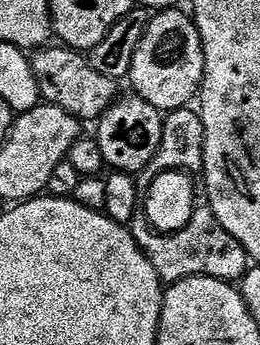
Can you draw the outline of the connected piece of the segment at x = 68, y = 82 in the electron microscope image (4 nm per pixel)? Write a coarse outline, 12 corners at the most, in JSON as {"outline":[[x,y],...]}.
{"outline":[[83,53],[30,56],[42,100],[97,121],[119,95]]}

